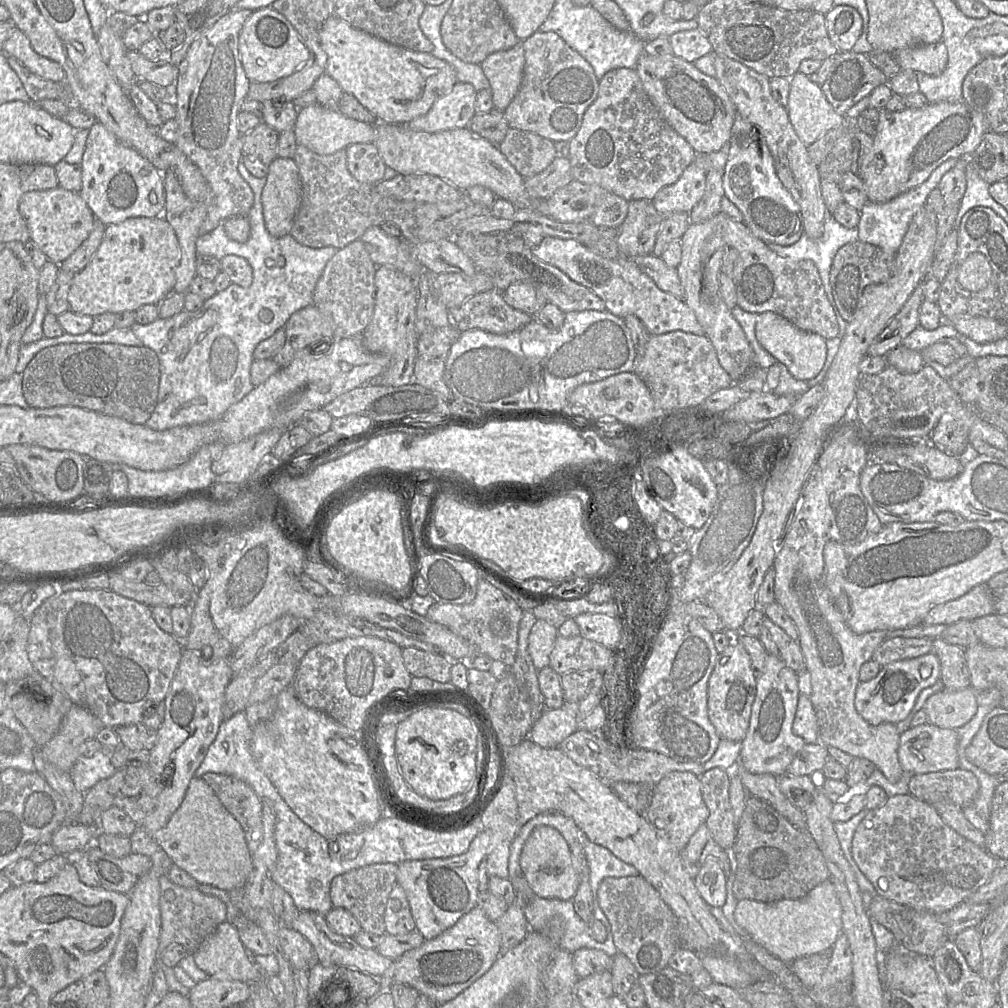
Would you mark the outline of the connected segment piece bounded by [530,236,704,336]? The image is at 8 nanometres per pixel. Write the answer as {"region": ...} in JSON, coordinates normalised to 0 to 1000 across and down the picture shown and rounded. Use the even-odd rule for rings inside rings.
{"region":[[[541,234],[534,244],[526,247],[531,255],[555,266],[565,277],[590,291],[608,313],[614,315],[625,312],[632,313],[645,332],[667,328],[698,332],[689,311],[679,298],[654,287],[626,256],[600,256],[571,238],[548,234]]]}

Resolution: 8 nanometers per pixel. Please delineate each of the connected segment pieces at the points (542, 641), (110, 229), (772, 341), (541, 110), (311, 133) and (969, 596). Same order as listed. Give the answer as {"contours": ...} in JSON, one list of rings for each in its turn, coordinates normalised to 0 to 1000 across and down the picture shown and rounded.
{"contours":[[[[533,615],[528,622],[524,633],[524,643],[534,666],[546,660],[546,649],[553,632],[554,624],[541,615]]],[[[160,213],[157,215],[130,215],[104,225],[101,239],[89,260],[70,279],[67,288],[68,308],[94,314],[104,310],[112,312],[135,309],[146,302],[159,302],[170,290],[179,260],[179,244],[173,227]]],[[[761,309],[752,313],[749,330],[755,343],[778,361],[788,375],[802,378],[810,374],[819,358],[819,336],[812,331],[791,325],[783,317],[769,310]]],[[[532,31],[518,44],[521,55],[520,74],[513,93],[499,111],[500,116],[506,127],[529,131],[549,141],[565,140],[574,130],[581,108],[592,96],[594,79],[584,62],[551,32]]],[[[313,102],[296,109],[292,132],[294,144],[301,144],[317,154],[327,154],[351,142],[370,142],[372,124],[354,120],[340,114],[332,107]]],[[[979,580],[965,582],[949,594],[925,603],[917,612],[915,619],[942,620],[952,615],[966,615],[987,608],[986,593]]]]}

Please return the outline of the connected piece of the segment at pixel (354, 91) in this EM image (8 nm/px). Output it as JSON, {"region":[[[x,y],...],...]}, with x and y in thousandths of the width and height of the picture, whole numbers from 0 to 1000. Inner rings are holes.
{"region":[[[333,15],[320,23],[316,37],[324,54],[323,72],[336,83],[340,91],[350,94],[375,121],[404,124],[410,118],[422,114],[429,104],[445,92],[453,82],[452,71],[444,62],[428,53],[412,52],[385,43],[349,27]]]}

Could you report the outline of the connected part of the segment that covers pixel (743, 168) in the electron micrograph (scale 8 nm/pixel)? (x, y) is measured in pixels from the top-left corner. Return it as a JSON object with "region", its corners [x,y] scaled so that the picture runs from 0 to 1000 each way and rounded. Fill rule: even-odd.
{"region":[[[730,114],[722,140],[724,150],[717,173],[719,194],[737,213],[737,221],[760,241],[784,244],[798,231],[794,204],[772,176],[757,134],[746,122]]]}

